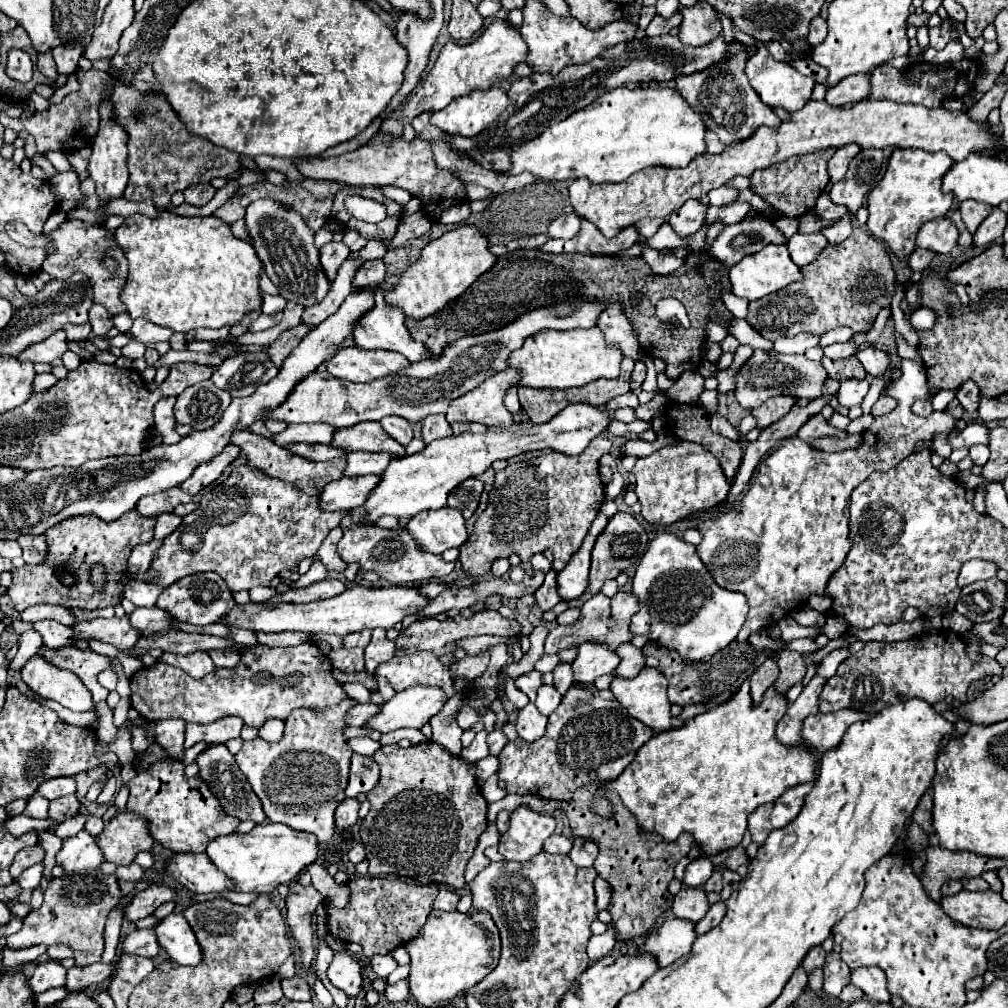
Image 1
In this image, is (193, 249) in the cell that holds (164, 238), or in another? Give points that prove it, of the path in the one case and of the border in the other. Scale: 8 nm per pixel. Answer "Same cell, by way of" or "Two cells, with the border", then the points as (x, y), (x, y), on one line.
Same cell, by way of (180, 256)

